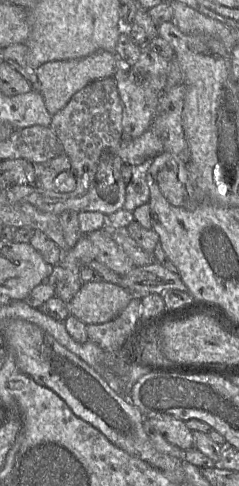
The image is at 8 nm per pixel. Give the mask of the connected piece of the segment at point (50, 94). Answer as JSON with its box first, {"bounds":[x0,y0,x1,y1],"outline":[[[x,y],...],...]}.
{"bounds":[34,51,119,116],"outline":[[[98,51],[79,59],[46,62],[35,70],[38,83],[34,89],[41,93],[47,110],[53,116],[65,107],[76,92],[93,81],[114,76],[119,68],[116,53],[108,51]]]}

